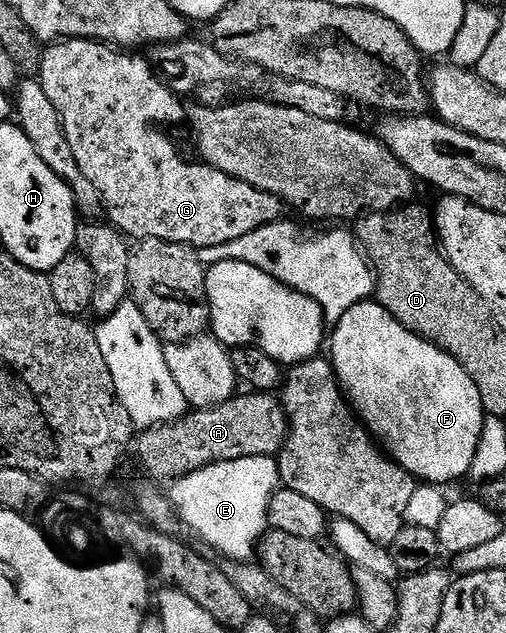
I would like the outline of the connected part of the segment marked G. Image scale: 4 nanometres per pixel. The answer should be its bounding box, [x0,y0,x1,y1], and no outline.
[39,39,287,249]

